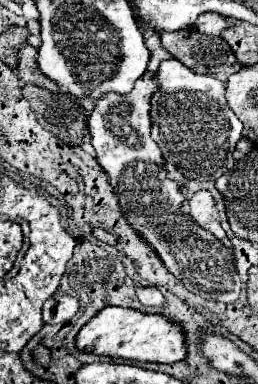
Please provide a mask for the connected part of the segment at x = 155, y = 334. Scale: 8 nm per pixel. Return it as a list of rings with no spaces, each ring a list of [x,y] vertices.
[[[104,307],[98,311],[76,335],[76,347],[82,353],[108,355],[128,361],[152,361],[152,363],[176,363],[186,357],[184,335],[178,325],[162,315],[148,315],[136,309]]]

